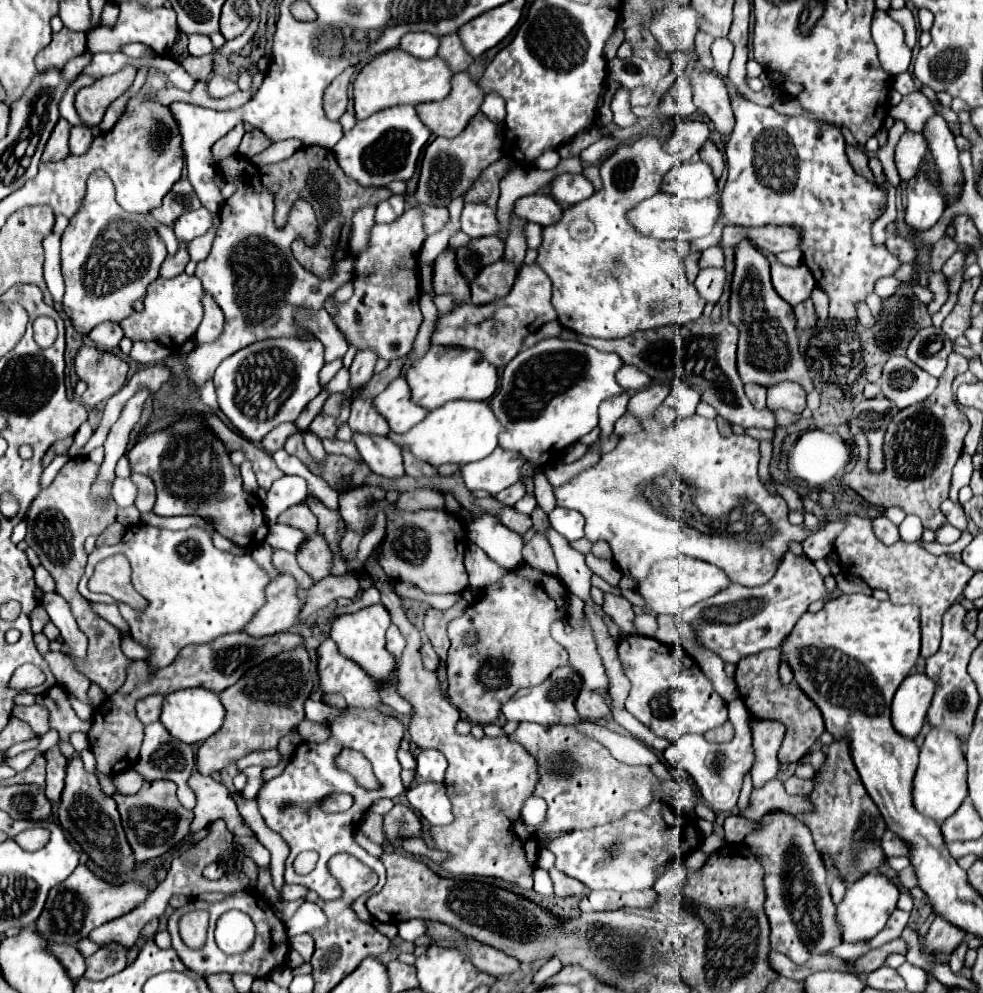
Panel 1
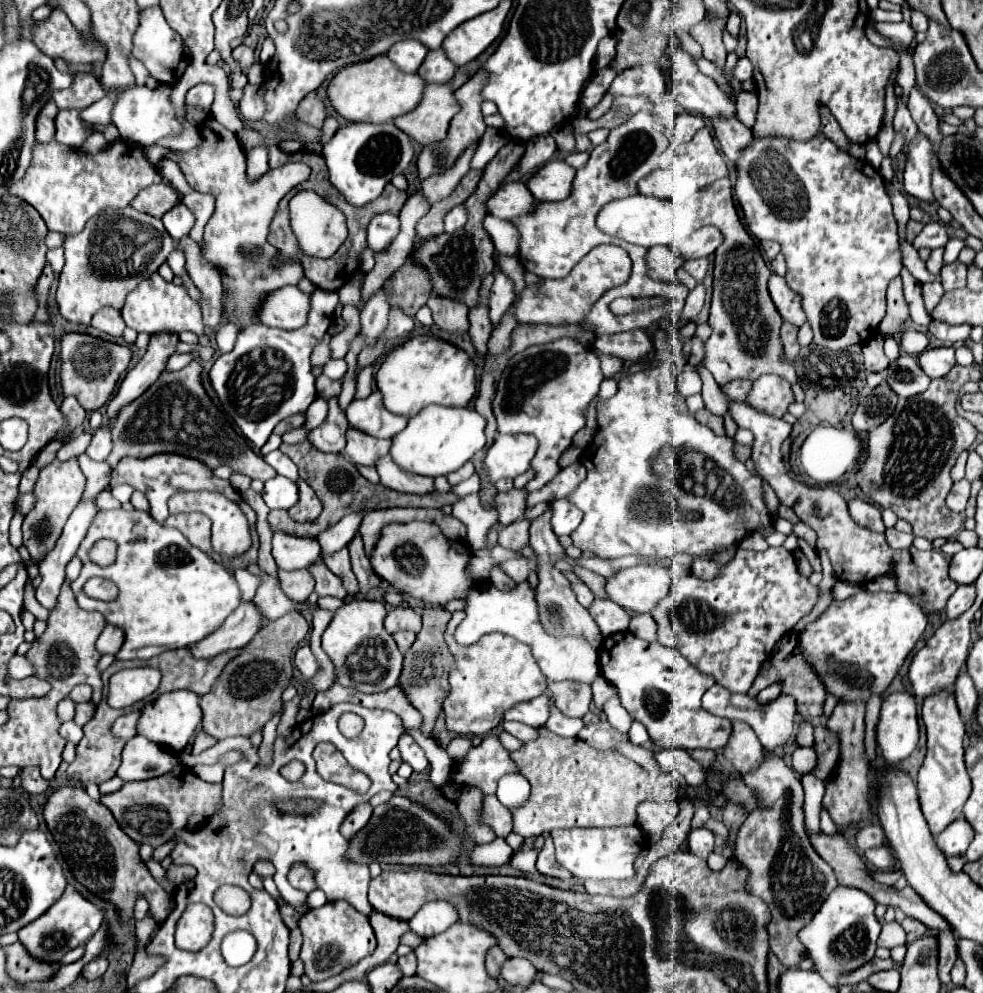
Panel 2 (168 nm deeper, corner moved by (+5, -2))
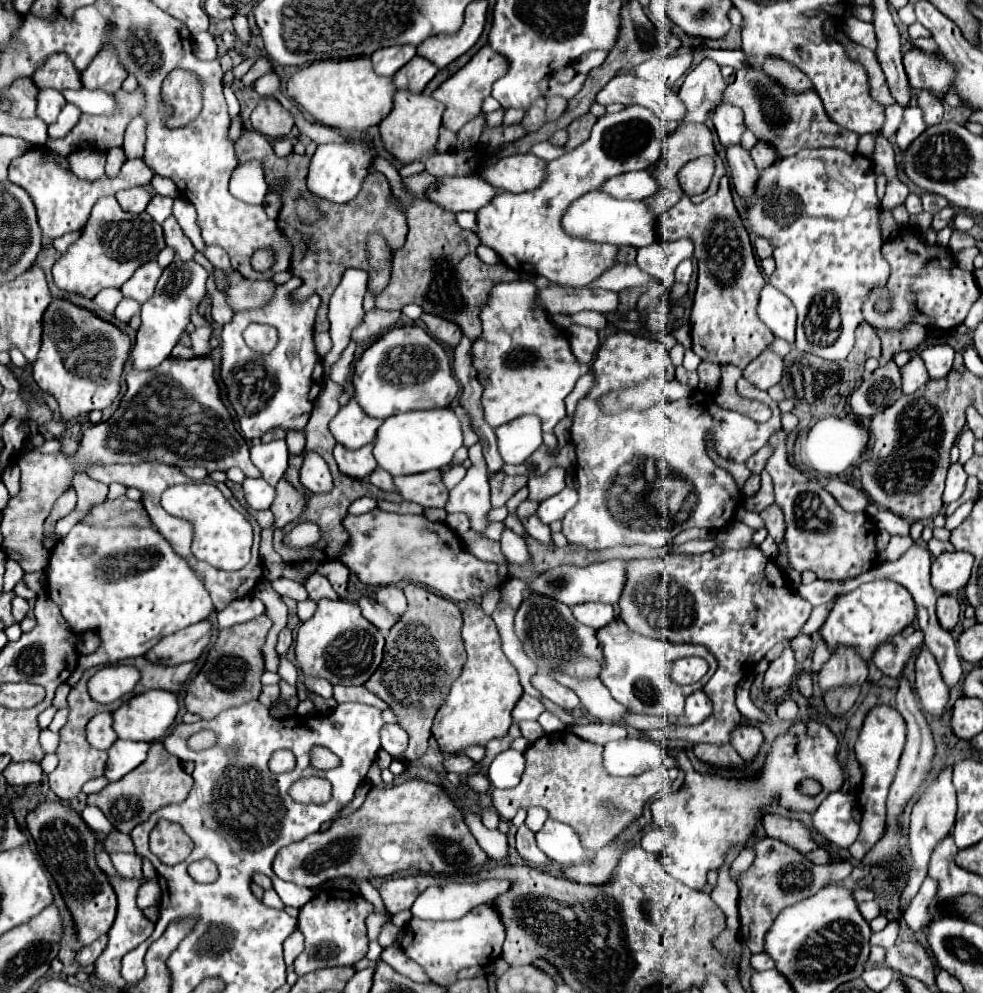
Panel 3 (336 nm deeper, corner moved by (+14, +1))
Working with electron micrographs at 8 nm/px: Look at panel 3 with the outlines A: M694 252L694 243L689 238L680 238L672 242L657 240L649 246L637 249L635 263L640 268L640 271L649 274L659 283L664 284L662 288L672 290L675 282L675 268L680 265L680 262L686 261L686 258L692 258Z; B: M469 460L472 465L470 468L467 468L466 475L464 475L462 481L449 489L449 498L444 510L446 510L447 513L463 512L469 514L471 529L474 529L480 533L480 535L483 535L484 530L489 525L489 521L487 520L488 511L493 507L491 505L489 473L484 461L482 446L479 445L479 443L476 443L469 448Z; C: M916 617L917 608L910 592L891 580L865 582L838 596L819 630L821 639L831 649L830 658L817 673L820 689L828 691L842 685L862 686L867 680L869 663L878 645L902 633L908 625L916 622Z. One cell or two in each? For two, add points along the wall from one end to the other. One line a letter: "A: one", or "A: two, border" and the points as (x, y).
A: one
B: one
C: two, border (831, 649), (838, 644), (846, 644), (852, 647), (864, 660), (869, 662)

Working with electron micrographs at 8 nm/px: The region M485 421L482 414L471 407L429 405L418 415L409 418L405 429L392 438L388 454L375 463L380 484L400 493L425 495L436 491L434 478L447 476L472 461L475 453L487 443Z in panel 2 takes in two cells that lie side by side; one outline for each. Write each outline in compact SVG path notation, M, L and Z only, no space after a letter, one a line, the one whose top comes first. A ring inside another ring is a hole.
M429 405L421 409L418 415L409 418L405 429L392 438L388 454L394 463L416 475L432 478L447 476L472 461L475 453L485 447L486 425L482 414L471 407Z
M383 454L375 463L380 484L400 493L425 495L436 491L434 478L416 475L393 462L390 454Z

